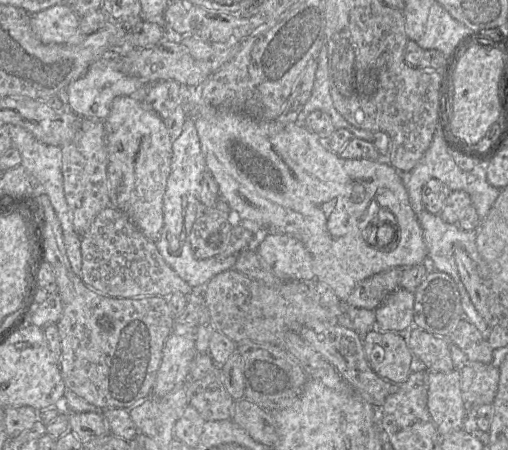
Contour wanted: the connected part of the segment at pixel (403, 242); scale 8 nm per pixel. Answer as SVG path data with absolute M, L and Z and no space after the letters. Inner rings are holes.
M204 101L202 103L185 102L185 110L189 118L193 120L194 126L197 130L202 152L206 160L207 171L211 173L214 180L217 182L220 197L228 203L232 213L236 216L238 223L241 223L245 228L250 229L255 233L258 231L279 234L283 233L300 240L312 256L313 271L315 275L314 281L322 282L330 286L341 300L344 301L356 285L368 277L392 268L409 268L426 261L427 248L423 230L412 208L409 194L401 179L401 174L389 164L387 160L347 159L340 157L338 154L328 149L323 143L323 139L310 132L300 122L285 124L278 120L259 121L237 111L211 107ZM374 210L384 210L387 214L386 219L382 220L381 216L377 216L376 221L374 221ZM384 223L387 223L390 227L394 228L395 233L394 237L389 236L388 238L388 235L390 234L389 227L384 226L379 231L378 240L385 242L386 245L380 245L374 237L374 231L377 232L379 227Z

